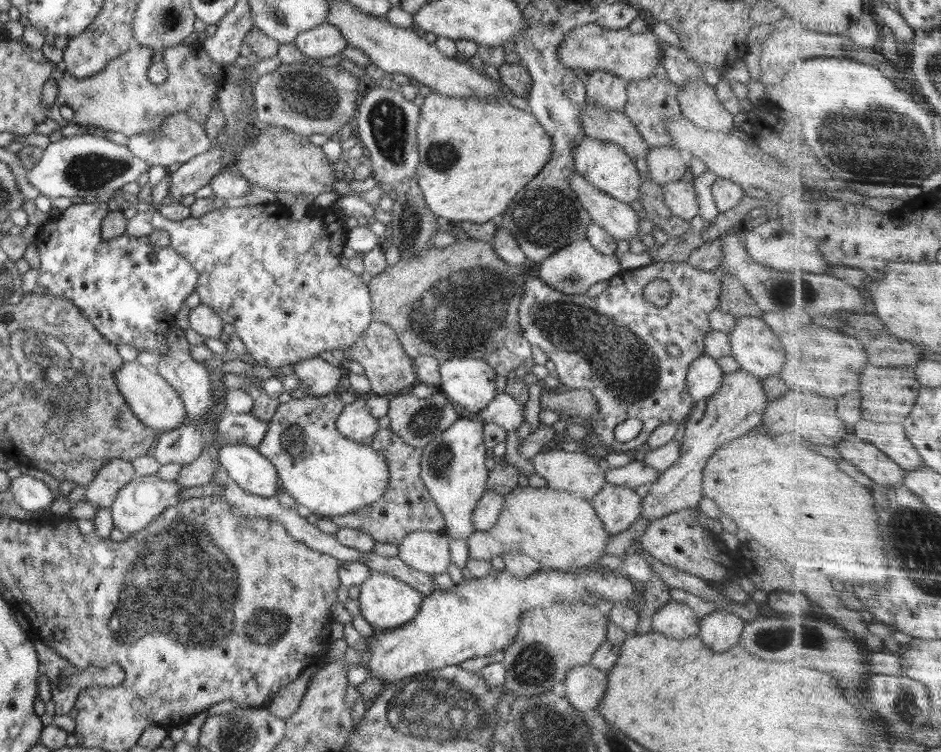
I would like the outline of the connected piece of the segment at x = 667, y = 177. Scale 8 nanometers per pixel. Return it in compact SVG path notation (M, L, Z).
M650 147L646 156L651 180L657 186L667 182L680 181L687 166L681 160L680 152L674 147Z

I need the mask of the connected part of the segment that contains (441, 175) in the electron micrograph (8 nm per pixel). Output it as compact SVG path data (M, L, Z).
M432 91L420 106L416 135L420 164L414 177L432 213L455 223L469 221L484 224L501 219L516 192L526 186L526 182L530 182L542 170L544 164L550 162L554 148L550 135L544 131L534 115L512 106L500 97L482 101L478 97L453 98Z

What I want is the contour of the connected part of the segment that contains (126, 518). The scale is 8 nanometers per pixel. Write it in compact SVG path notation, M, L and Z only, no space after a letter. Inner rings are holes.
M158 475L137 476L123 486L115 496L110 508L114 526L127 536L141 531L168 507L174 506L179 501L179 494L183 489L184 487L180 483L162 480Z

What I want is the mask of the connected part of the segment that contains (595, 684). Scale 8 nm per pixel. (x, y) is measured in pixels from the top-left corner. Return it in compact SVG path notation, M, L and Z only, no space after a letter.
M590 664L566 671L563 684L568 703L581 712L600 706L608 688L607 674Z

